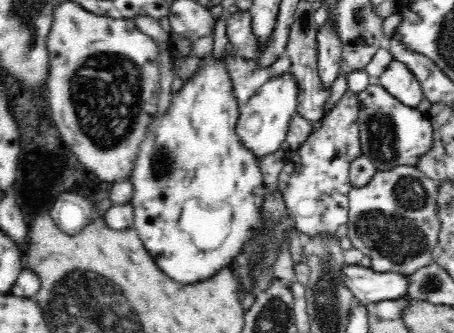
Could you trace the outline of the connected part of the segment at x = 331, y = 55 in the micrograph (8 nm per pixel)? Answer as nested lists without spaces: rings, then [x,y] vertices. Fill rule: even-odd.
[[[328,16],[324,25],[318,28],[316,41],[318,42],[317,74],[321,78],[323,90],[331,91],[331,85],[339,75],[340,45],[339,38],[335,37],[331,25],[328,25]]]

